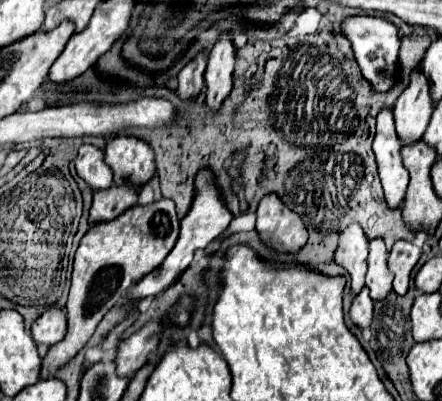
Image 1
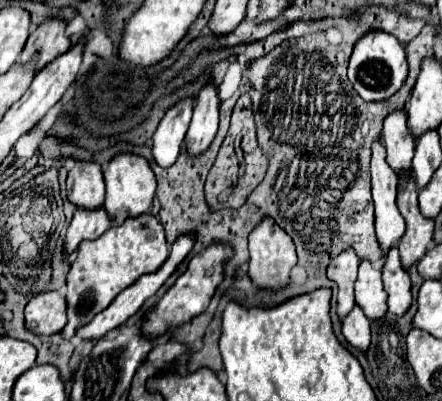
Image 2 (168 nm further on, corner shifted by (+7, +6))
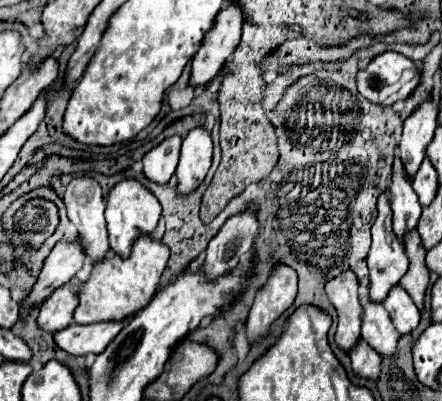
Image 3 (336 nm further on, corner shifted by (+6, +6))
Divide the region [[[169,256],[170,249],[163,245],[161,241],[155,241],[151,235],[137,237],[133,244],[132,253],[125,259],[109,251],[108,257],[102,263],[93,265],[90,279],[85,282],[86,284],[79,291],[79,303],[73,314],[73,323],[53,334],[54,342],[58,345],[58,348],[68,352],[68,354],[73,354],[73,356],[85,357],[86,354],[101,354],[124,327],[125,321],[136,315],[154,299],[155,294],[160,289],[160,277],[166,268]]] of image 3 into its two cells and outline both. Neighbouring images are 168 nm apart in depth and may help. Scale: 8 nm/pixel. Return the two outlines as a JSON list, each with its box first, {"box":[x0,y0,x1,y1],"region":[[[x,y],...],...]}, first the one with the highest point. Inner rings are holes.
[{"box":[73,235,170,325],"region":[[[151,235],[137,237],[133,244],[132,253],[125,259],[109,251],[108,257],[102,263],[93,265],[92,273],[89,276],[90,279],[85,282],[86,284],[79,291],[79,303],[73,314],[73,323],[81,325],[107,321],[114,321],[115,323],[127,321],[131,316],[136,315],[154,299],[155,294],[159,291],[160,277],[166,268],[169,256],[170,249],[163,245],[161,241],[155,241]]]},{"box":[53,321,125,357],"region":[[[125,321],[97,322],[96,324],[70,323],[66,328],[53,334],[58,348],[73,354],[85,357],[86,354],[101,354],[112,339],[124,327]]]}]

